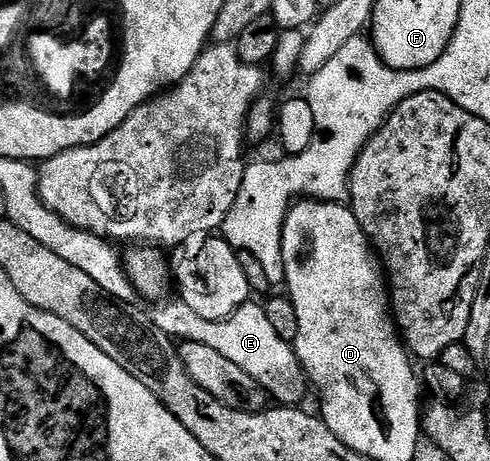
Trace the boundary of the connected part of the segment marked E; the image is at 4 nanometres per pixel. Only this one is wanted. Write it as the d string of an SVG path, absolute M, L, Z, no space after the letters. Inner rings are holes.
M175 298L172 304L163 302L153 312L153 323L169 337L178 338L183 342L204 344L217 350L233 366L241 366L249 378L253 378L267 391L272 401L283 406L299 406L309 392L309 381L299 363L299 356L294 350L292 341L281 338L272 324L266 307L262 303L248 302L243 304L226 320L207 321L199 317L186 305L185 301Z

